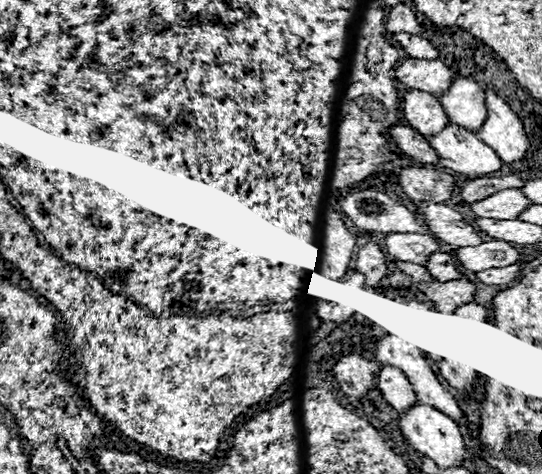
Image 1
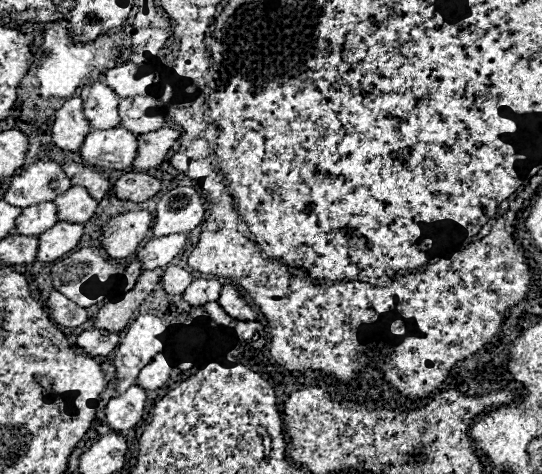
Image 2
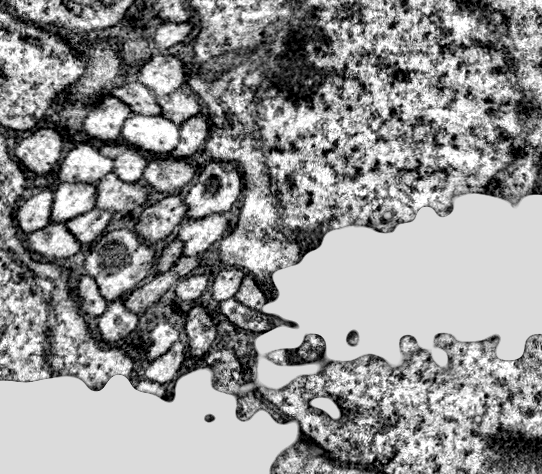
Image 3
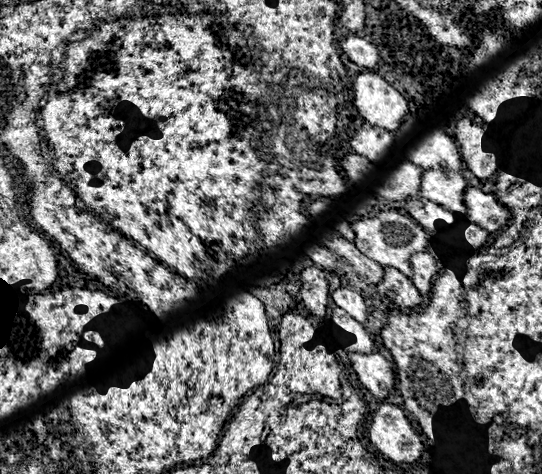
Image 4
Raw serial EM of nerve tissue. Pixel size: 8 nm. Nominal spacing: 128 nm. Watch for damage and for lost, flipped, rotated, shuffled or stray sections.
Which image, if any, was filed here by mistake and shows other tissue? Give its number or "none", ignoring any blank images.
none

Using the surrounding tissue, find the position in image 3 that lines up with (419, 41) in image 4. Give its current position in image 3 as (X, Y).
(130, 19)

